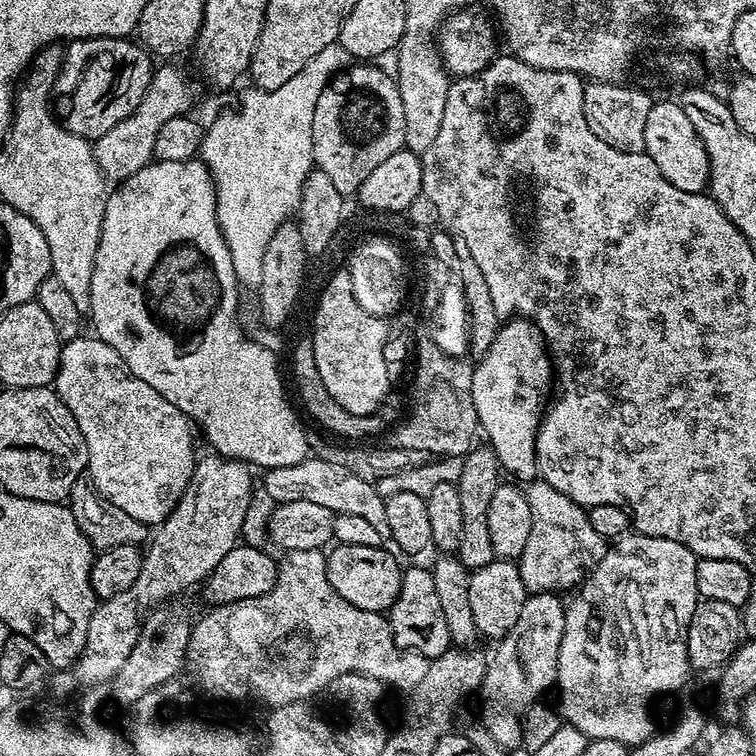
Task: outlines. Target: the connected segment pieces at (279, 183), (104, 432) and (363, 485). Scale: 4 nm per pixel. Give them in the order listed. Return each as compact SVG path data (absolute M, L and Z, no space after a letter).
M337 42L326 46L326 50L314 54L290 82L278 86L278 90L264 91L263 88L247 86L216 117L212 125L204 128L204 139L200 141L199 159L204 161L208 173L216 187L216 217L224 235L226 246L230 250L230 258L238 270L252 268L258 270L262 266L262 254L266 254L266 246L270 238L274 238L274 230L282 226L300 206L302 182L306 182L306 174L312 172L312 127L314 126L314 106L318 106L318 94L337 72L343 72L349 63L348 52Z
M81 334L61 347L60 369L56 371L54 390L70 414L74 414L78 430L82 430L88 451L86 472L93 486L106 499L114 502L118 510L126 510L130 518L149 526L159 526L180 501L196 468L198 452L192 449L194 428L188 417L178 410L178 406L174 406L174 402L166 402L154 386L135 376L126 362L122 362L114 346L106 346L106 342L92 334Z
M310 456L307 460L295 463L294 466L282 466L267 469L262 482L267 496L273 503L285 504L290 501L304 501L324 506L336 515L361 515L373 524L380 535L386 536L389 526L386 524L385 499L380 497L376 487L362 478L358 478L349 470L324 462Z

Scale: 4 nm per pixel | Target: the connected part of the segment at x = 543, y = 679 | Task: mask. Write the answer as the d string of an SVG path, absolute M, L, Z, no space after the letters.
M537 592L529 595L528 601L522 606L518 622L514 622L510 631L497 641L494 654L489 657L480 691L480 698L483 698L480 722L492 739L504 749L513 749L512 746L519 740L521 743L524 722L519 717L522 708L555 687L558 652L566 626L565 607L565 601L557 593Z

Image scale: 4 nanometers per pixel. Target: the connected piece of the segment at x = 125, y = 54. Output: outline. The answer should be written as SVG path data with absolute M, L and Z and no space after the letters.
M122 36L73 40L67 48L50 93L50 107L70 134L94 142L122 118L134 114L152 81L153 57L143 44Z

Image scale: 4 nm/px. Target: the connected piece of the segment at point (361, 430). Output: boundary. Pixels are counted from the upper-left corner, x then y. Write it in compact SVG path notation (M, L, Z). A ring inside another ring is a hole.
M304 338L297 342L296 349L292 352L292 360L296 364L300 364L296 368L296 392L300 395L305 410L321 424L316 423L325 433L344 442L368 442L373 439L371 436L380 436L384 431L385 435L401 419L402 408L400 412L400 404L398 401L392 400L393 398L385 399L384 403L370 414L350 414L350 410L338 406L338 402L334 402L330 390L326 390L326 386L322 386L322 378L316 367L309 366L313 363L311 339Z

